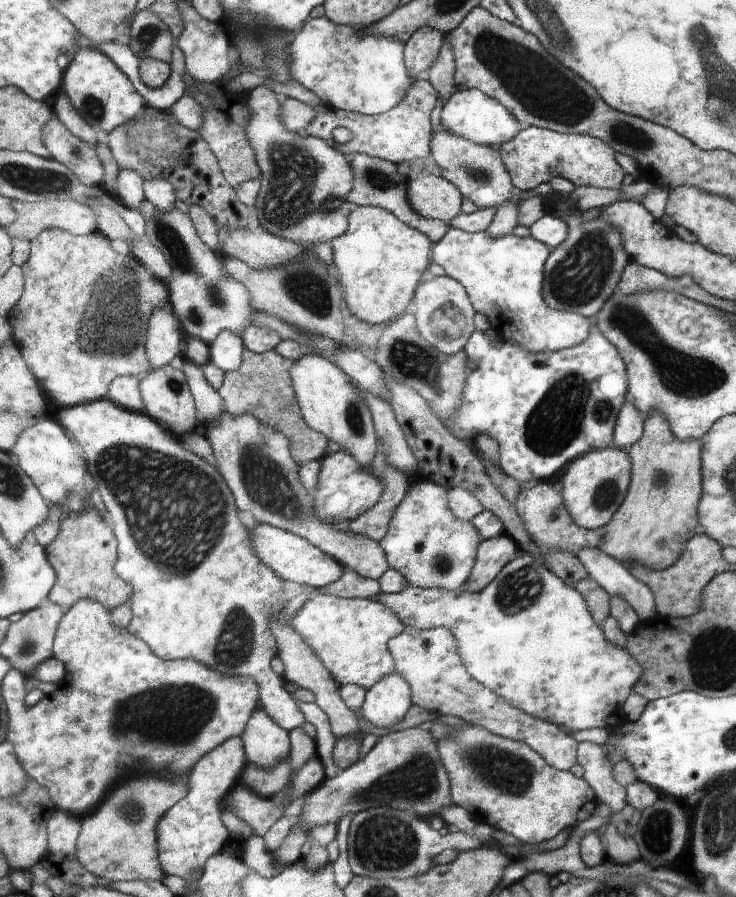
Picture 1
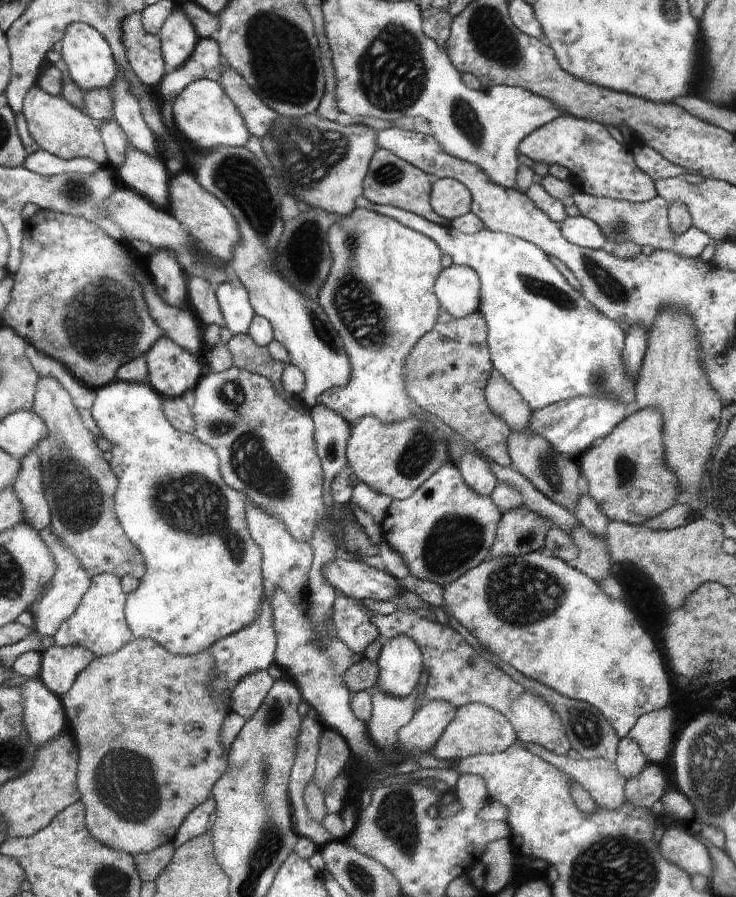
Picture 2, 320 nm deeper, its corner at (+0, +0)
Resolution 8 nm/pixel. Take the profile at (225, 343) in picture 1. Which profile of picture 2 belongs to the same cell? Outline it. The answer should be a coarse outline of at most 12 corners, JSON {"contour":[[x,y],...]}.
{"contour":[[225,280],[214,291],[225,326],[246,334],[255,315],[246,288]]}

